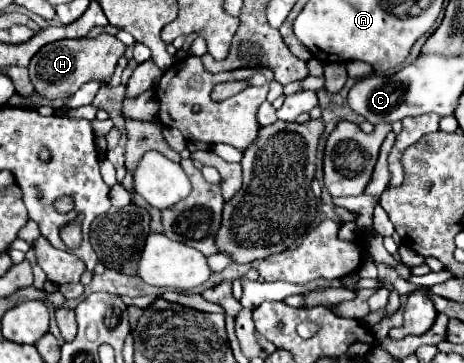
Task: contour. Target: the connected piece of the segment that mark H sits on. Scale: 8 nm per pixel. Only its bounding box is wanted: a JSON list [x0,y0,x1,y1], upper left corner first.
[29,35,125,99]

